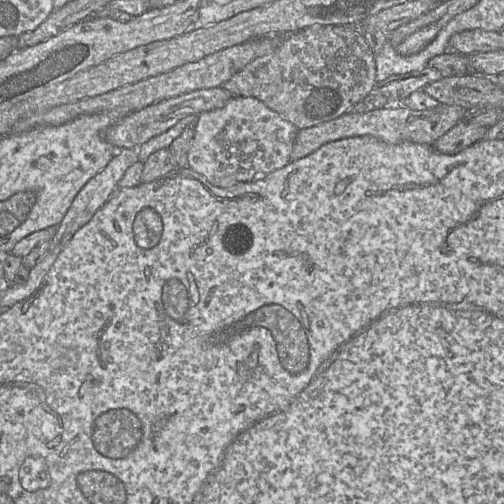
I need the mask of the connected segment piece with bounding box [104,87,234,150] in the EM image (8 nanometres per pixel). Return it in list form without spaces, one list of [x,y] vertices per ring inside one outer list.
[[[222,87],[200,89],[173,98],[169,98],[137,112],[131,113],[122,119],[117,120],[113,125],[108,127],[104,132],[104,139],[114,146],[116,150],[125,148],[138,149],[139,146],[149,141],[151,138],[158,136],[180,120],[189,116],[198,116],[207,111],[212,111],[224,107],[228,101],[234,97]]]

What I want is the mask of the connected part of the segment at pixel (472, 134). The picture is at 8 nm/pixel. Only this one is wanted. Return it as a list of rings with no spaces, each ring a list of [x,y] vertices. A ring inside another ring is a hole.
[[[463,120],[440,137],[432,147],[441,154],[455,155],[482,140],[488,129]]]

